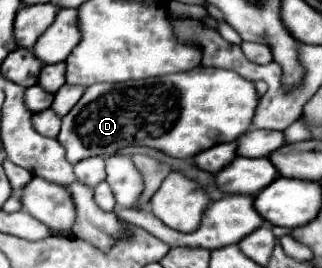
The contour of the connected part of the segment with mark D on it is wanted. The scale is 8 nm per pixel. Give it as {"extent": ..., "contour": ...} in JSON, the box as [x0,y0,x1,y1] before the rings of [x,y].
{"extent":[58,67,258,165],"contour":[[[194,67],[186,73],[172,73],[162,77],[148,77],[140,81],[124,81],[124,83],[96,83],[86,89],[82,99],[74,105],[74,109],[62,117],[62,129],[58,135],[58,141],[66,149],[66,159],[74,165],[86,157],[94,155],[114,155],[122,147],[146,145],[164,151],[170,157],[188,159],[198,155],[200,151],[206,151],[220,143],[236,141],[240,135],[244,135],[250,125],[252,117],[258,107],[258,93],[254,89],[254,83],[248,79],[242,79],[238,73],[228,69],[216,69],[216,67]]]}

